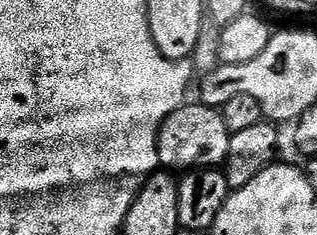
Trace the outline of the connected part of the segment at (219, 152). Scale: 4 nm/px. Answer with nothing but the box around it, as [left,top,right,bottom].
[159,102,231,170]

